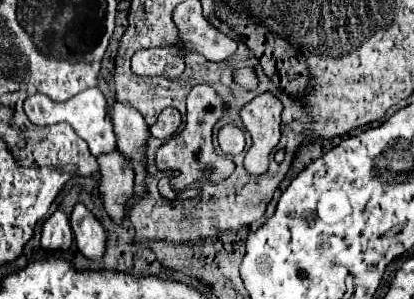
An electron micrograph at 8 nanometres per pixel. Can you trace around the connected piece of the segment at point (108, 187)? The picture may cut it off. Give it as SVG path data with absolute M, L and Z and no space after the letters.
M119 151L99 155L101 201L113 223L121 225L127 215L127 203L133 197L133 171Z

